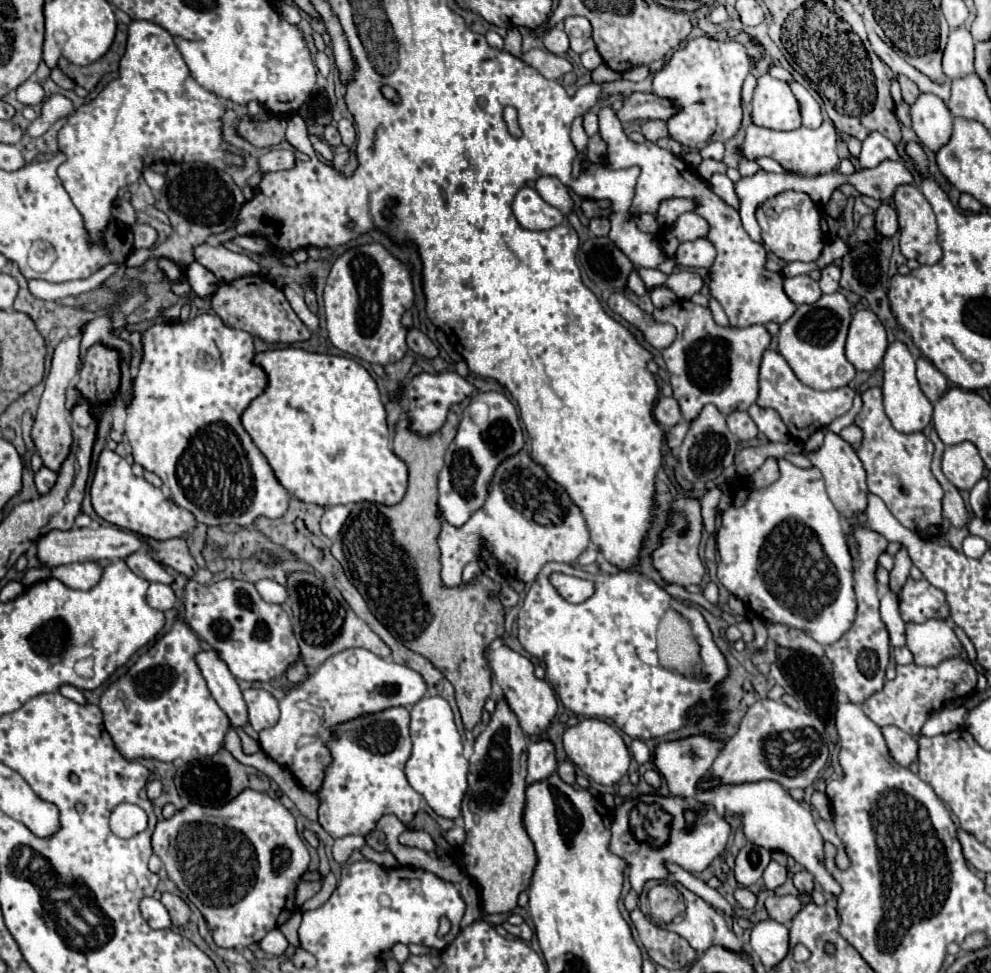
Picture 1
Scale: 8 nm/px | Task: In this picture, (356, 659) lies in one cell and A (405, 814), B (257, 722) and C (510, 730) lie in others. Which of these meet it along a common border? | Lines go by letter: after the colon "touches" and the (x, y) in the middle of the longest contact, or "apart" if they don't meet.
A: touches (343, 722)
B: touches (270, 726)
C: apart

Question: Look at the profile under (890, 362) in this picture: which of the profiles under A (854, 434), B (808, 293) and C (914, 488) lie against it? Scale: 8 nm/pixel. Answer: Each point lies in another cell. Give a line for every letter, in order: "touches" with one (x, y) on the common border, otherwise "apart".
A: apart
B: apart
C: touches (891, 421)

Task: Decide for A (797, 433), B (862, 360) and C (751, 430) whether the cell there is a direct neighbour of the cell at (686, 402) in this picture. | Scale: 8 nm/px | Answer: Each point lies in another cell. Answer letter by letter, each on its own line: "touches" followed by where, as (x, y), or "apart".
A: touches (758, 374)
B: apart
C: touches (736, 410)

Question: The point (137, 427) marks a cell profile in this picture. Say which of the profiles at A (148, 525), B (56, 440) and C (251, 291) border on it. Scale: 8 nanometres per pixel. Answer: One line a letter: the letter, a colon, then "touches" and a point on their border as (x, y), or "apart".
A: touches (182, 507)
B: apart
C: touches (232, 326)

